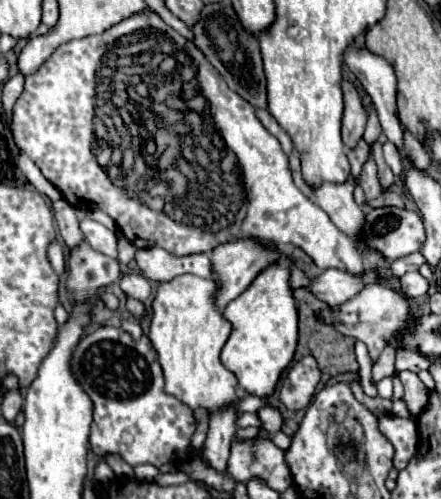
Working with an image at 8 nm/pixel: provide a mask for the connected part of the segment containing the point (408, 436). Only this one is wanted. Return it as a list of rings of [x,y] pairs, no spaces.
[[[394,413],[378,415],[378,427],[384,437],[394,445],[394,467],[400,471],[408,465],[408,461],[418,451],[418,429],[416,421],[402,419]]]

